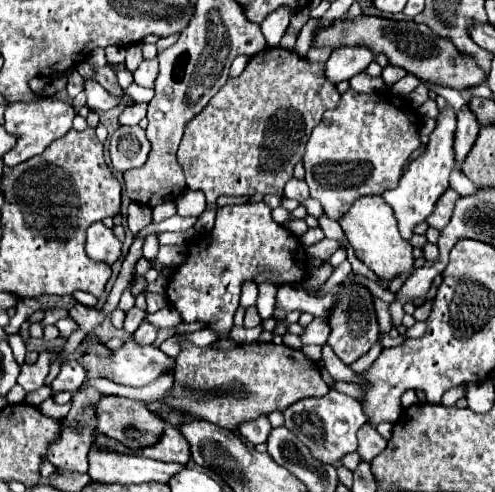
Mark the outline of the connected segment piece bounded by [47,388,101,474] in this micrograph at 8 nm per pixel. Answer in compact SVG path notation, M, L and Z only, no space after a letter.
M87 388L73 396L73 408L63 418L61 438L49 448L47 454L49 462L55 464L59 470L79 474L87 472L87 454L97 428L93 406L99 400L99 396L101 394L93 388Z

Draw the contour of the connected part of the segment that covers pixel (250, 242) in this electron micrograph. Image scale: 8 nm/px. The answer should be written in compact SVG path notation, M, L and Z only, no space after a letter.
M263 202L255 204L235 204L235 206L223 206L217 210L213 236L201 236L189 244L187 260L175 268L169 286L167 286L167 300L169 304L181 314L183 322L207 322L207 328L217 332L221 338L229 336L233 328L233 316L239 308L239 294L241 294L241 282L249 274L259 274L259 282L271 282L273 286L289 284L289 282L301 282L305 278L305 250L293 234L287 232L283 226L279 226L271 218L271 208Z

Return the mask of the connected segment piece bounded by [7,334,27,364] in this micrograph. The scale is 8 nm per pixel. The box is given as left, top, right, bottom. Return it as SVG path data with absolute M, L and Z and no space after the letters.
M7 334L9 336L9 342L11 342L11 348L13 348L13 354L15 354L15 358L17 358L17 362L19 364L23 364L23 360L25 360L25 342L23 342L23 338L19 336L19 334Z

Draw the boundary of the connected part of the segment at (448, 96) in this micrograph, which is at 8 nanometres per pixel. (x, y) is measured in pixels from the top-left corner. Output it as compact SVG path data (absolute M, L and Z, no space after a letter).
M427 84L427 86L429 86L429 90L433 90L433 92L437 92L439 96L443 96L443 98L453 106L453 110L455 110L455 112L461 112L461 110L463 110L463 106L467 104L467 100L463 98L461 90L453 90L453 88L437 86L437 84Z

